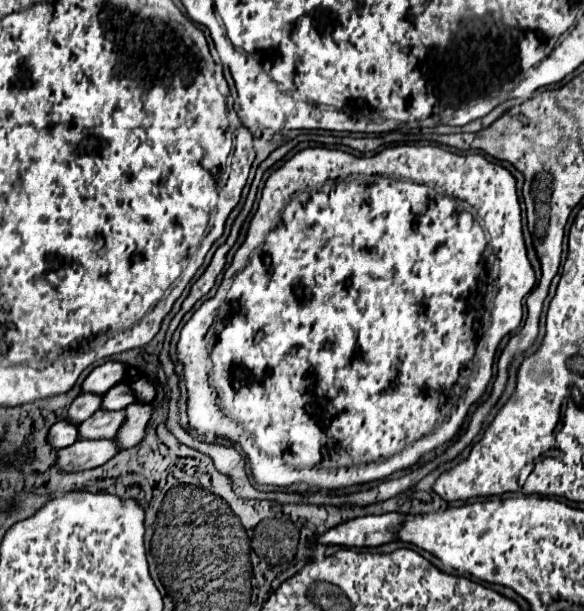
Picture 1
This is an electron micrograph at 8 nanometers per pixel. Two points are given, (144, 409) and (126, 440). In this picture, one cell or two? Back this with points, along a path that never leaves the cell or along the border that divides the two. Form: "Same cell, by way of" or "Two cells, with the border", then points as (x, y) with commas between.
Same cell, by way of (138, 425)

